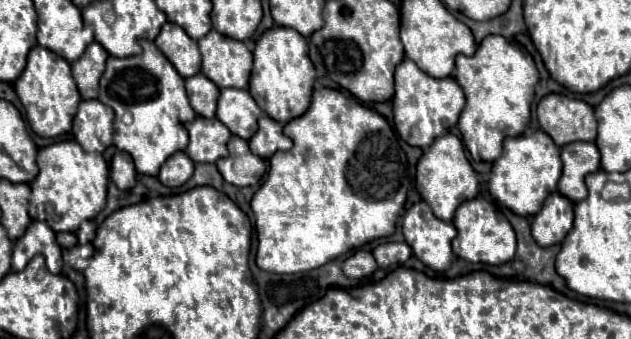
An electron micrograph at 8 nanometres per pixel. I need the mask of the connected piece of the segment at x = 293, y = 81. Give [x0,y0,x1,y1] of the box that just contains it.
[250,26,316,124]

